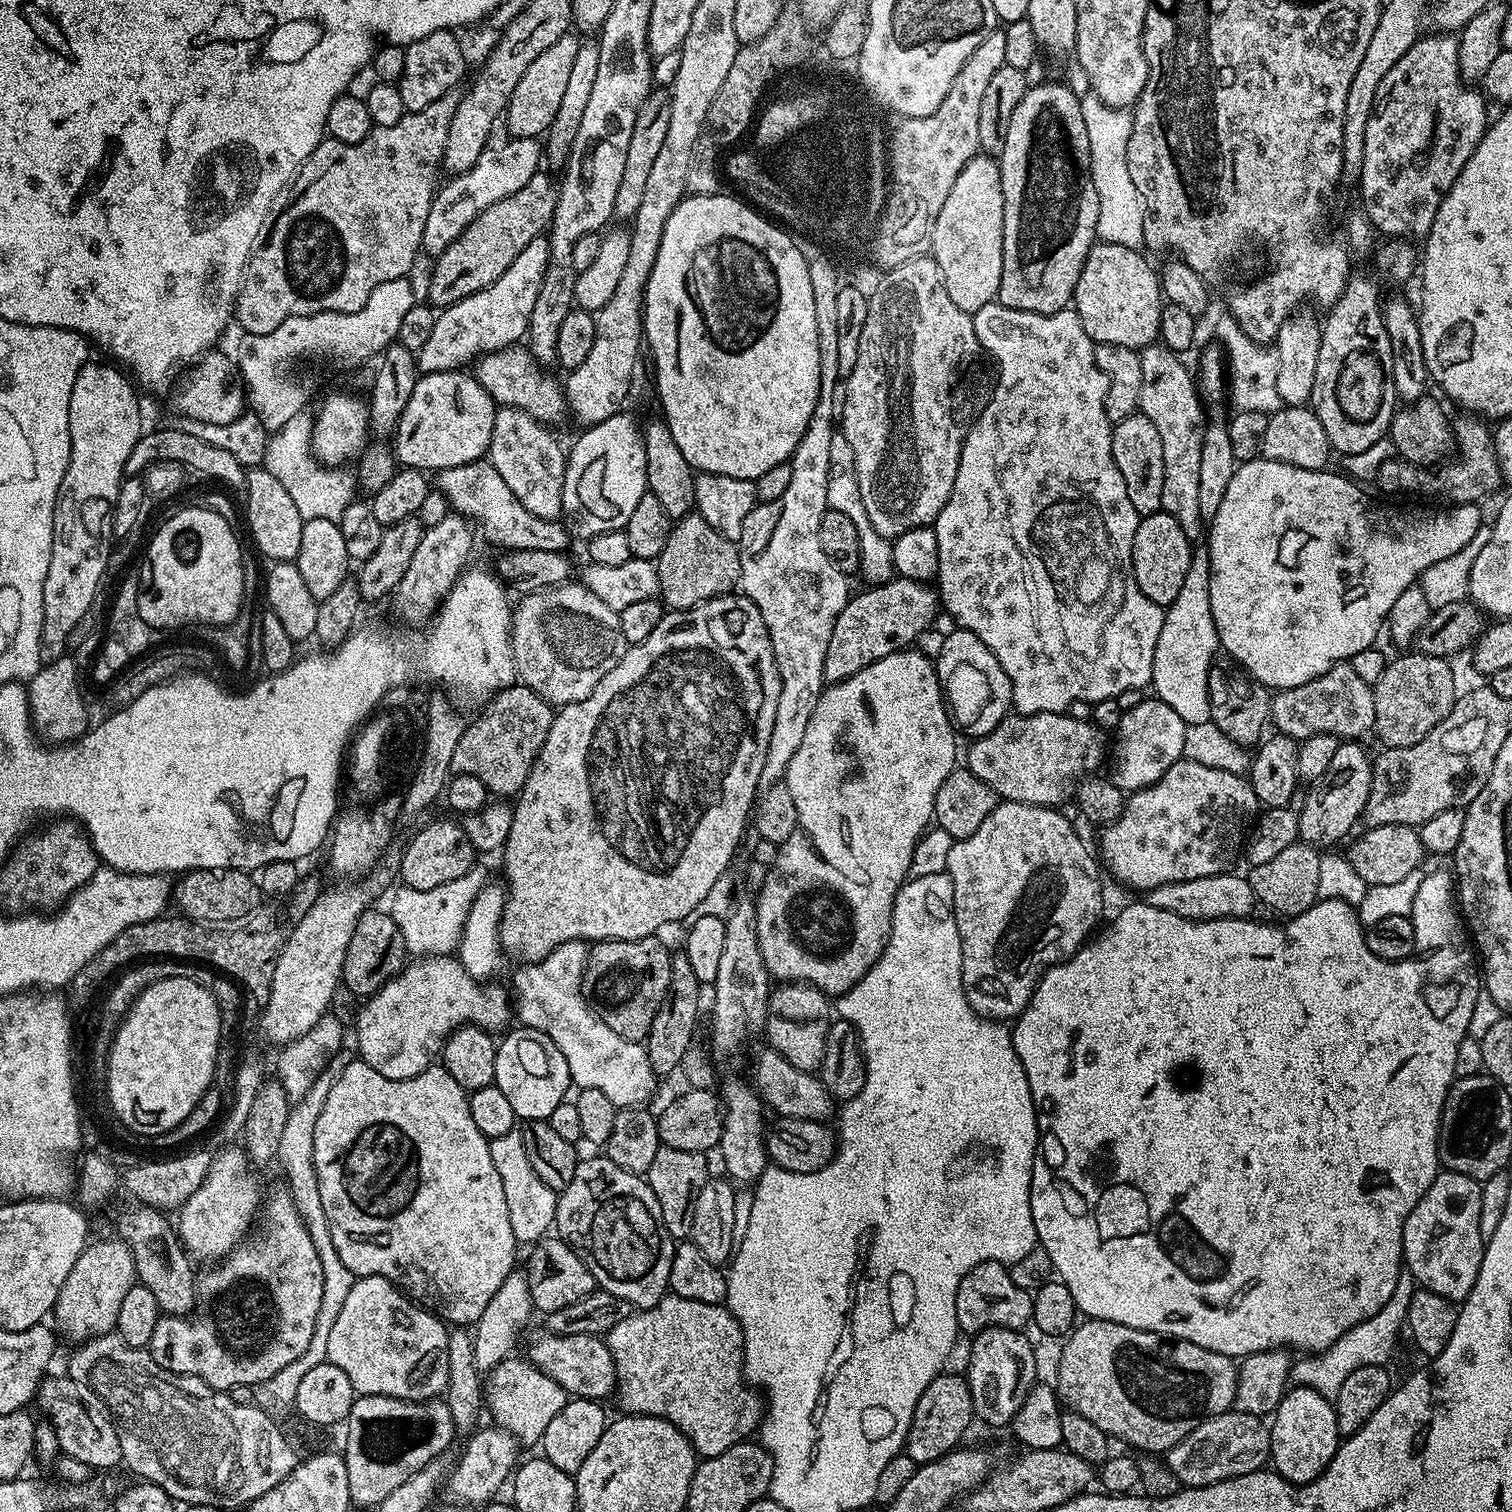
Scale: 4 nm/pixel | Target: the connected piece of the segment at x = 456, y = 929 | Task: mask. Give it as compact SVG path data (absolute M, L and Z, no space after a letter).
M473 864L470 871L462 874L462 878L454 878L454 882L434 886L434 890L414 890L400 886L392 900L390 914L398 930L402 930L409 957L423 958L433 954L446 956L459 949L466 918L470 918L470 906L474 906L474 898L478 898L478 894L490 880L482 864Z

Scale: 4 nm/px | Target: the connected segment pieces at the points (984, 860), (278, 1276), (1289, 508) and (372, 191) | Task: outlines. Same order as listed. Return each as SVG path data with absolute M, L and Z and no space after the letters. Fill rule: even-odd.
M1005 800L997 803L995 810L986 818L986 822L982 822L982 826L978 826L978 830L974 830L970 838L955 841L950 850L947 873L954 886L952 913L956 919L962 946L964 993L973 1010L989 1020L1008 1022L1019 1016L1021 1010L1030 1002L1040 977L1055 964L1069 960L1078 949L1084 947L1086 941L1093 935L1092 927L1099 922L1100 915L1104 912L1104 892L1100 889L1100 876L1096 873L1097 857L1093 853L1093 857L1088 853L1088 848L1084 845L1083 838L1076 833L1075 826L1060 812L1062 811L1055 807L1041 808L1038 804L1019 804L1013 800Z
M281 1186L277 1192L272 1192L269 1196L267 1193L266 1199L262 1204L262 1215L258 1220L258 1228L259 1224L260 1233L258 1233L257 1236L252 1234L241 1240L233 1252L229 1252L228 1255L223 1257L219 1262L205 1267L208 1269L206 1269L204 1273L202 1273L202 1271L199 1273L199 1310L193 1311L189 1316L161 1315L160 1321L157 1323L157 1326L154 1327L154 1334L150 1337L147 1350L166 1370L177 1372L180 1375L193 1375L194 1378L200 1378L202 1382L208 1383L220 1392L228 1392L243 1384L251 1384L253 1386L262 1384L265 1380L274 1378L274 1374L278 1374L278 1370L290 1366L290 1362L294 1362L298 1358L302 1358L302 1354L306 1354L306 1350L310 1346L310 1340L314 1338L314 1326L318 1322L318 1310L322 1310L322 1261L318 1258L318 1250L314 1248L314 1242L310 1240L310 1230L306 1228L306 1222L302 1220L302 1214L298 1212L298 1206L287 1187ZM212 1320L256 1320L256 1328L250 1335L244 1334L239 1336L236 1334L225 1334L219 1332L216 1328L212 1328Z
M1257 458L1243 461L1237 467L1234 478L1230 478L1230 486L1226 486L1226 495L1218 505L1218 514L1210 521L1206 532L1208 557L1210 558L1210 614L1214 614L1214 626L1218 630L1220 648L1233 656L1235 663L1243 668L1247 675L1269 690L1297 688L1330 670L1335 664L1351 661L1358 650L1366 650L1377 643L1376 635L1385 627L1394 602L1402 595L1402 590L1413 587L1420 575L1434 562L1442 562L1442 558L1450 558L1450 554L1458 554L1478 534L1485 523L1480 513L1481 505L1456 504L1452 508L1412 508L1407 512L1404 508L1387 508L1384 504L1375 504L1358 485L1333 470L1302 470L1298 466L1290 466L1286 462L1274 462Z
M455 91L447 92L438 102L430 102L426 110L405 112L394 126L373 127L371 134L357 144L326 138L316 147L298 173L298 184L304 189L276 221L271 221L268 241L266 236L248 262L234 313L247 335L270 334L270 330L278 330L291 316L357 312L366 306L366 298L374 294L374 286L409 275L416 255L422 252L426 218L438 188L436 175L442 172L444 147L457 99Z

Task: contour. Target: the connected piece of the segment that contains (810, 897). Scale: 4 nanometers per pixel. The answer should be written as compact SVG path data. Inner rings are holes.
M905 650L886 654L886 658L878 658L878 662L870 662L870 666L858 670L858 674L846 678L841 684L825 687L824 693L820 695L820 704L814 706L810 726L806 726L802 746L798 746L797 753L790 760L783 783L787 784L790 794L794 797L794 807L798 809L799 831L802 834L791 836L785 844L779 845L774 862L765 871L764 879L759 885L760 893L755 893L754 896L758 946L762 950L762 962L766 962L769 977L776 979L777 976L777 981L807 982L829 997L842 996L868 973L870 966L874 966L874 962L878 962L888 936L892 933L894 898L904 881L909 879L911 856L914 854L917 841L933 823L938 786L946 782L946 778L958 764L956 760L958 732L950 719L944 691L940 688L940 679L936 673L936 665L931 655L923 656L916 651Z

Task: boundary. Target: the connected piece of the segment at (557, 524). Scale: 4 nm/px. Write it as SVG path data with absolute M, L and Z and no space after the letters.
M487 459L475 460L462 466L443 468L438 473L439 491L444 493L451 511L468 517L477 529L484 531L488 540L501 544L501 549L517 552L518 550L550 550L551 552L567 553L574 541L573 533L567 523L559 519L547 520L538 518L514 498L514 490L506 486L502 474L494 470Z

